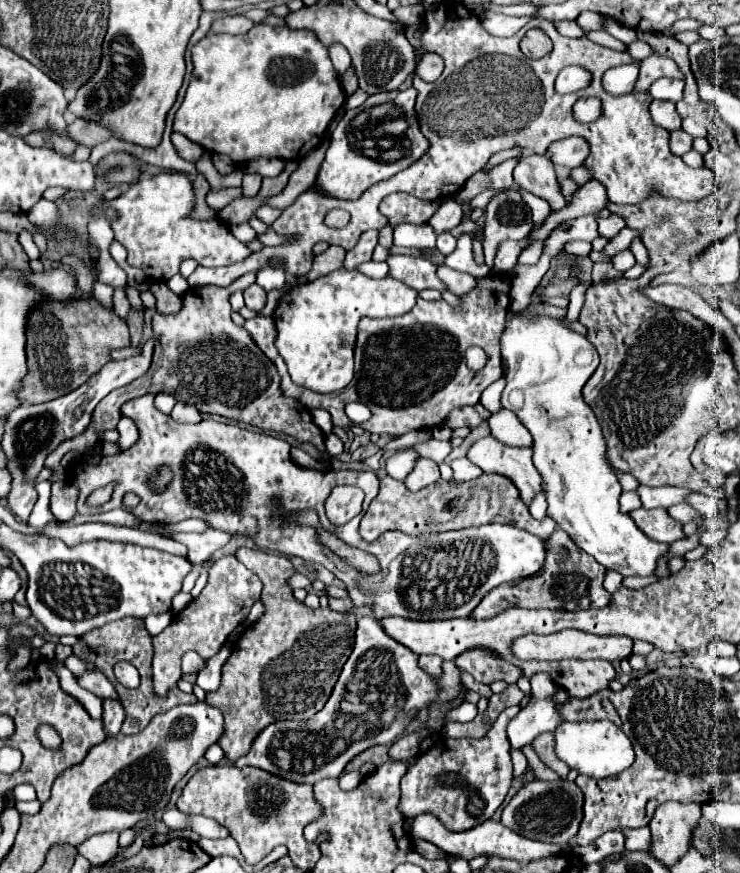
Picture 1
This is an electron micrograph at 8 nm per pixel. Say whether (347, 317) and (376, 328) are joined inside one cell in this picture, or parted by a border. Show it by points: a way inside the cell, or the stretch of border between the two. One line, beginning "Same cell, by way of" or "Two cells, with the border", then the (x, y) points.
Two cells, with the border (321, 393), (327, 394), (340, 391), (353, 380), (354, 348), (361, 319), (368, 316), (372, 318), (387, 318), (404, 315), (415, 307), (419, 298)

